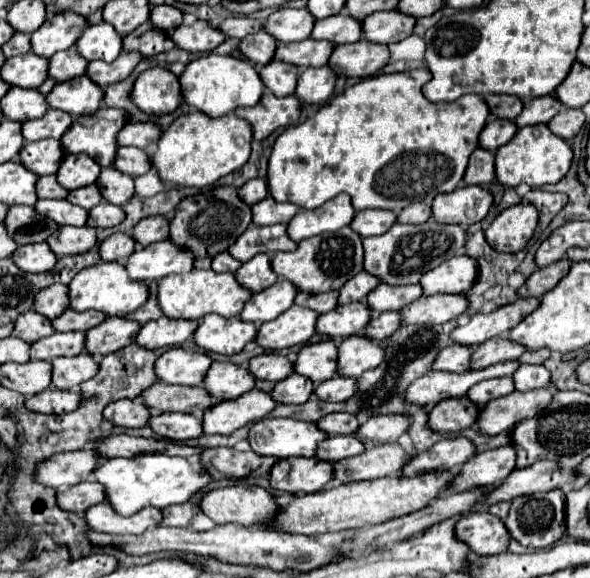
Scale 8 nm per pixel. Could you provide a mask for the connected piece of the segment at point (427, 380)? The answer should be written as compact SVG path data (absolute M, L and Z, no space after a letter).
M519 361L497 363L497 365L481 369L481 371L463 371L457 375L445 375L443 371L429 371L427 375L419 377L417 381L413 381L407 387L407 391L403 393L403 399L405 399L405 403L423 405L423 407L431 409L433 405L437 405L443 399L463 397L469 391L469 387L473 387L479 381L503 377L503 375L511 377L513 371L517 371L517 367L519 367Z

